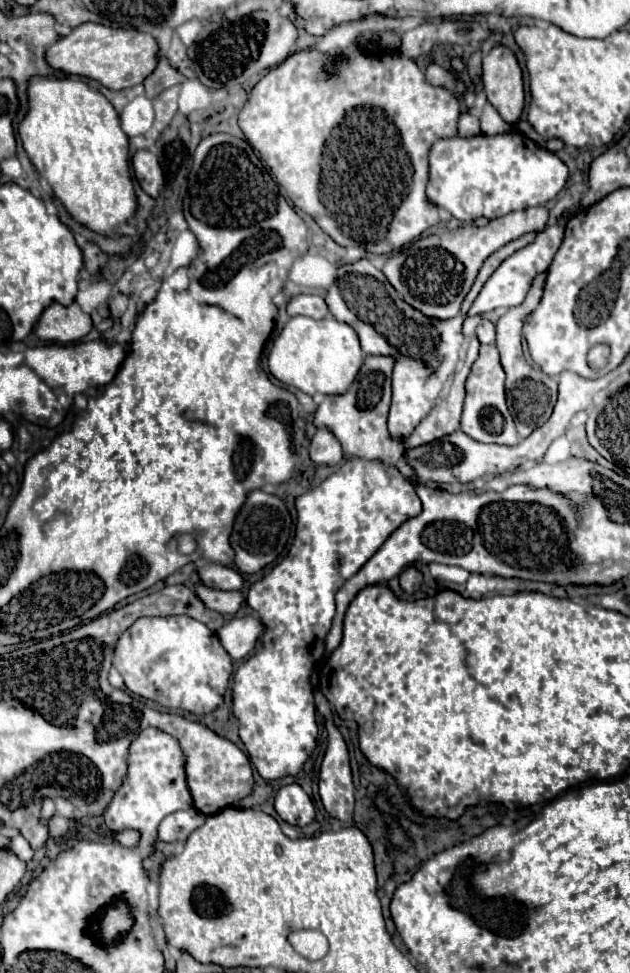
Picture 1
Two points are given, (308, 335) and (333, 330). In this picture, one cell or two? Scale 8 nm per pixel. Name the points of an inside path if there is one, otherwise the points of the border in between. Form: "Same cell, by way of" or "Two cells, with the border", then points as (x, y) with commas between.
Same cell, by way of (321, 332)

